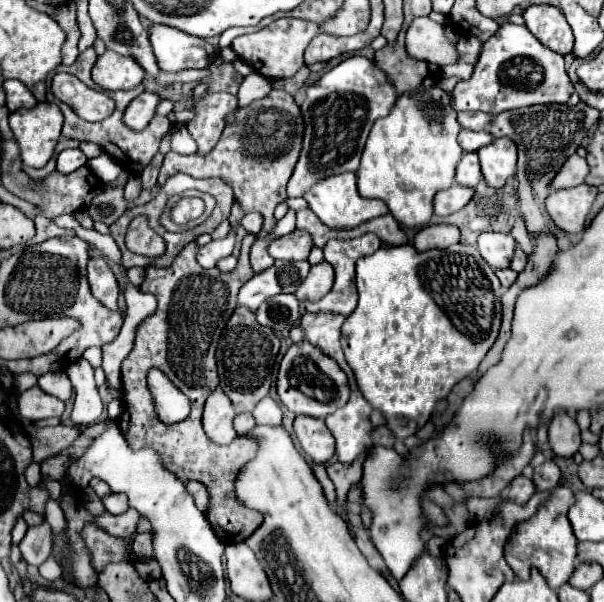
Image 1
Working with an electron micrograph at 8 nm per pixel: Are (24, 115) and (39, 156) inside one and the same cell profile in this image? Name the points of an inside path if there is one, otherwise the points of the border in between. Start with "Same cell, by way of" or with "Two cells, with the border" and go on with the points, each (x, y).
Same cell, by way of (28, 139)

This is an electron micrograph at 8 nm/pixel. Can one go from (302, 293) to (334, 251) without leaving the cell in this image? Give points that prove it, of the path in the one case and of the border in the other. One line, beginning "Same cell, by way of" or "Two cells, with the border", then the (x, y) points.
Two cells, with the border (305, 303), (306, 301), (317, 301), (323, 298), (333, 287), (333, 267), (327, 261), (324, 261)

